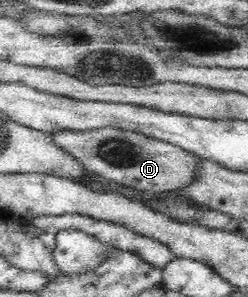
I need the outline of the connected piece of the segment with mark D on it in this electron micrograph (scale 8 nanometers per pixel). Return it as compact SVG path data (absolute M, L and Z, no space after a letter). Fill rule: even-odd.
M103 126L85 131L63 131L50 134L57 145L72 153L83 167L120 185L149 195L183 191L200 174L203 157L174 143L167 143L145 133Z

